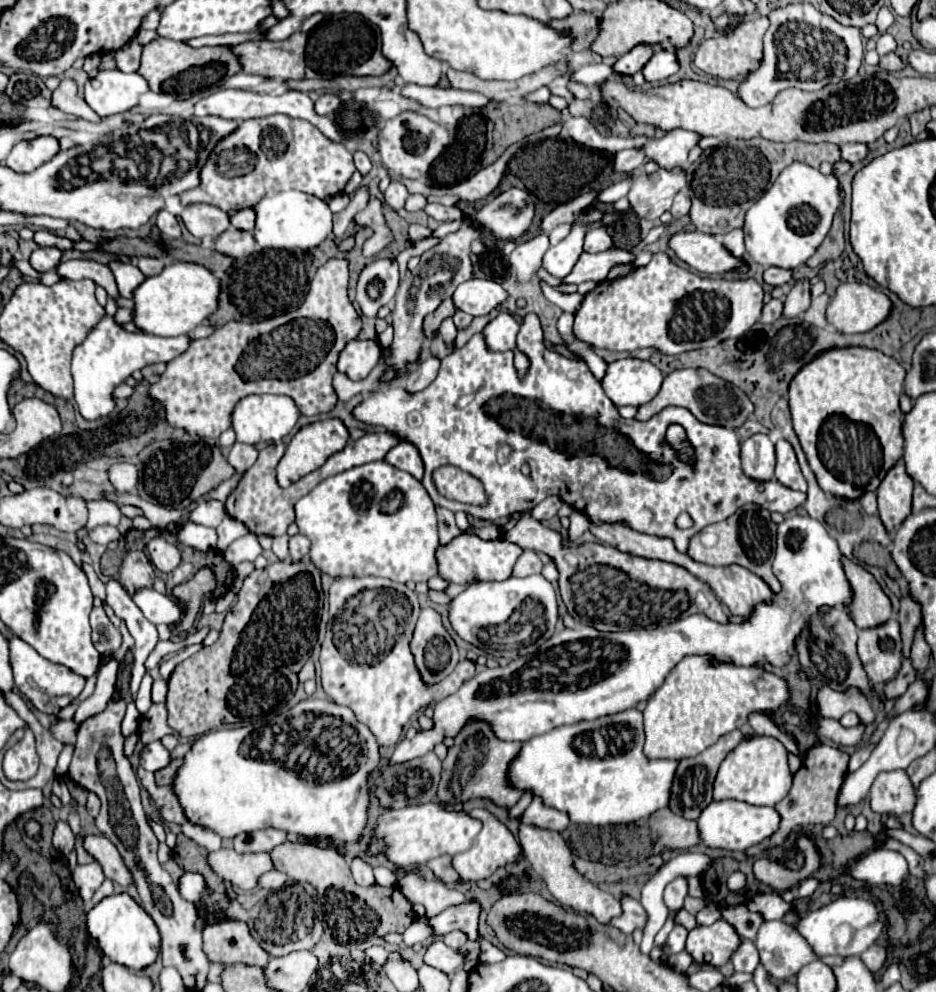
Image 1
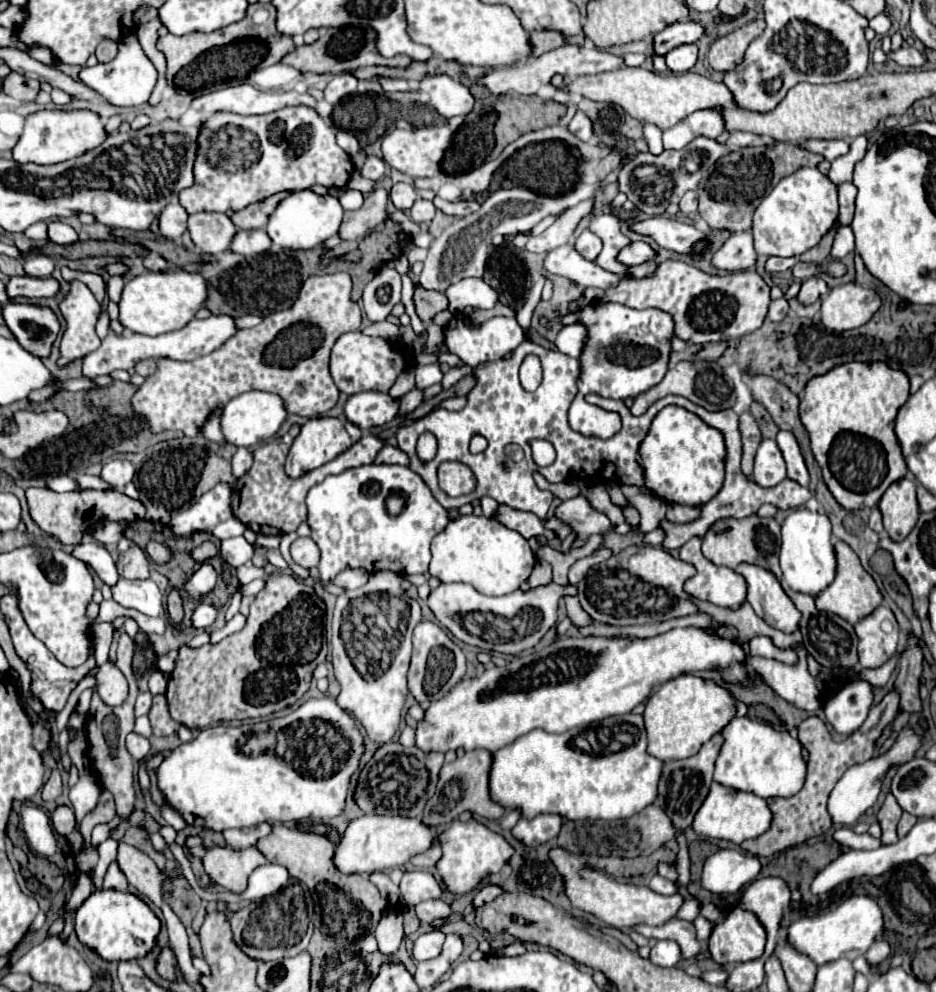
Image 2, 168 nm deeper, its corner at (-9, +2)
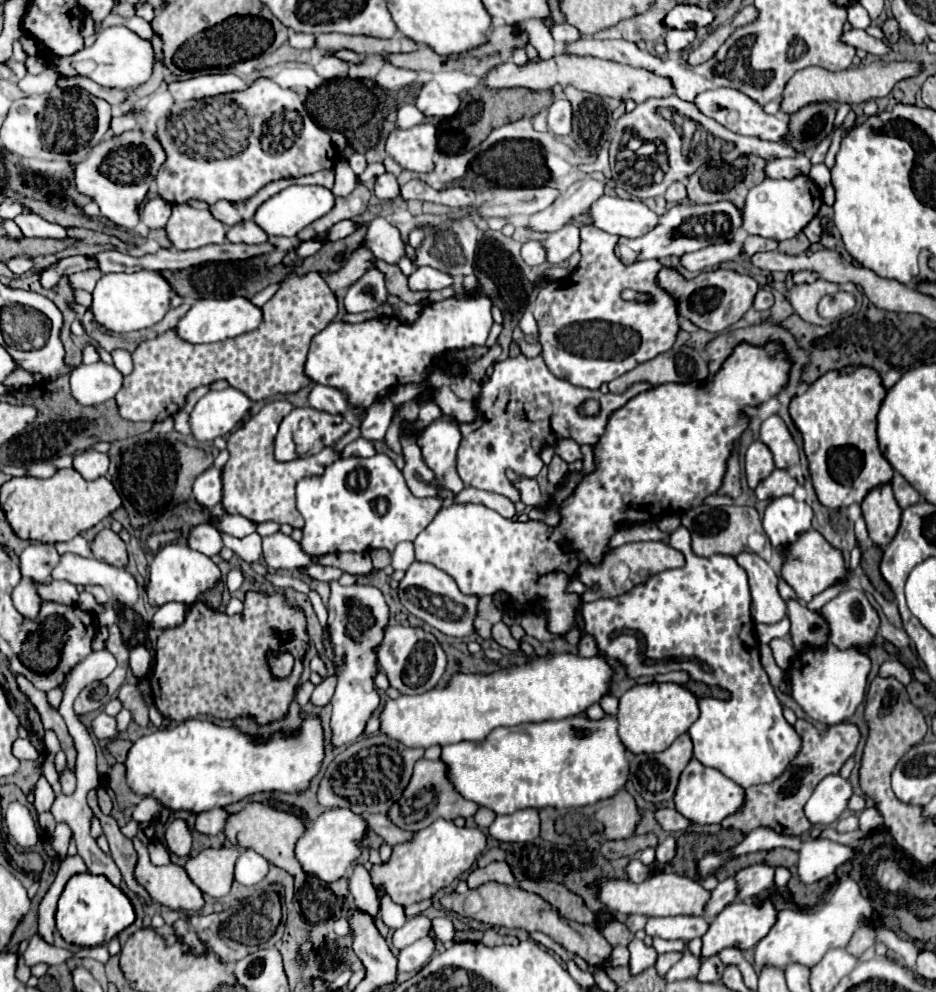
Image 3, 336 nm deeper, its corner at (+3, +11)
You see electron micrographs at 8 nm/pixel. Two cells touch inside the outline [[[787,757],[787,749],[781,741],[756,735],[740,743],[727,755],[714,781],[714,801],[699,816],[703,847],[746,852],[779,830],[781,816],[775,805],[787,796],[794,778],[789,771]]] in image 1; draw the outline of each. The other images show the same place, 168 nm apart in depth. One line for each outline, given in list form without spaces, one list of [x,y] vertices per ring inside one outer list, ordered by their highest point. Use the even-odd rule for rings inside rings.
[[[754,736],[735,747],[722,761],[714,781],[714,801],[733,799],[749,805],[775,807],[790,791],[794,775],[789,771],[788,752],[774,737]]]
[[[727,799],[709,803],[699,816],[698,826],[703,847],[724,849],[730,852],[746,852],[767,838],[771,838],[781,824],[781,816],[775,807],[749,805],[744,801]]]

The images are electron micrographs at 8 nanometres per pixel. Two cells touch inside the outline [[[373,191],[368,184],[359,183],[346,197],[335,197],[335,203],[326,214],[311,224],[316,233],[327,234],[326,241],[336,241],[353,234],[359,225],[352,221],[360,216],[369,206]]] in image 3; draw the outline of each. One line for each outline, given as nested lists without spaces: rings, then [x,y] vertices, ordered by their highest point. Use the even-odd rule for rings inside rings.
[[[359,183],[354,191],[346,197],[335,197],[335,203],[326,214],[311,224],[311,227],[316,233],[328,233],[332,225],[338,224],[341,220],[350,220],[360,216],[369,206],[370,198],[373,196],[373,191],[368,184]]]
[[[341,220],[338,224],[332,225],[326,237],[326,241],[336,241],[353,234],[359,228],[359,225],[350,220]]]

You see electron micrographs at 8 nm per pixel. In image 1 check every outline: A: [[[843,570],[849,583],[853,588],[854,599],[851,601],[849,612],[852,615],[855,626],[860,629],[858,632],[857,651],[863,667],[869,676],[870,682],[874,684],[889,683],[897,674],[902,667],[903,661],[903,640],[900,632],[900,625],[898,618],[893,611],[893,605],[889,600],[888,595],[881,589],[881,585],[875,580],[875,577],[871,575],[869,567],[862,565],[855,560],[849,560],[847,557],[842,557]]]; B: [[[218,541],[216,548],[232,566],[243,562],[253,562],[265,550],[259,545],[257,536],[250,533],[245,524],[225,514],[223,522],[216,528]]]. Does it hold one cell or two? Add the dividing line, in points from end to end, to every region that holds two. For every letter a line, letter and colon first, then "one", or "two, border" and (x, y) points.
A: two, border (893, 616), (878, 626), (860, 629)
B: two, border (249, 532), (239, 536), (222, 552)

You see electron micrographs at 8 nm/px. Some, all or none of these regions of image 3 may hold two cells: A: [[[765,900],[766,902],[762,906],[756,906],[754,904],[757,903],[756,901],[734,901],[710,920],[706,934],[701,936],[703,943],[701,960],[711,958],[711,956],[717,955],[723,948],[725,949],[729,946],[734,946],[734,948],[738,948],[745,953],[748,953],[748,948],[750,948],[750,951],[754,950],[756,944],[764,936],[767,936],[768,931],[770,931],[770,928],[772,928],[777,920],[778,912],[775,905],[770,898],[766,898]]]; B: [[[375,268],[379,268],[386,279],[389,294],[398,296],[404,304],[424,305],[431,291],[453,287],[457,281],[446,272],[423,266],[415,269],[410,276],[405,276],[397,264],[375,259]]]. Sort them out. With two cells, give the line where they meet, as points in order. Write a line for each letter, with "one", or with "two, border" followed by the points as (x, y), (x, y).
A: one
B: two, border (409, 276), (407, 284), (413, 290), (426, 290), (428, 292)

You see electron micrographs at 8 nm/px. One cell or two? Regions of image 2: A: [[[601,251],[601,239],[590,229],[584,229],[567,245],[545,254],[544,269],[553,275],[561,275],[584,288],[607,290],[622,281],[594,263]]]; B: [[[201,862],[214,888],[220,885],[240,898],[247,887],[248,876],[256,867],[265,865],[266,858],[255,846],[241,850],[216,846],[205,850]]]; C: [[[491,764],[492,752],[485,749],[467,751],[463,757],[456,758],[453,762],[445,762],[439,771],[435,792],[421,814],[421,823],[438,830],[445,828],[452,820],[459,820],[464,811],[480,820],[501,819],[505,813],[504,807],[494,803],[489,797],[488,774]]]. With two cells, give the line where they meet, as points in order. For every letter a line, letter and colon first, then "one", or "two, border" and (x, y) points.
A: two, border (572, 241), (573, 247), (585, 259), (593, 261)
B: one
C: one

